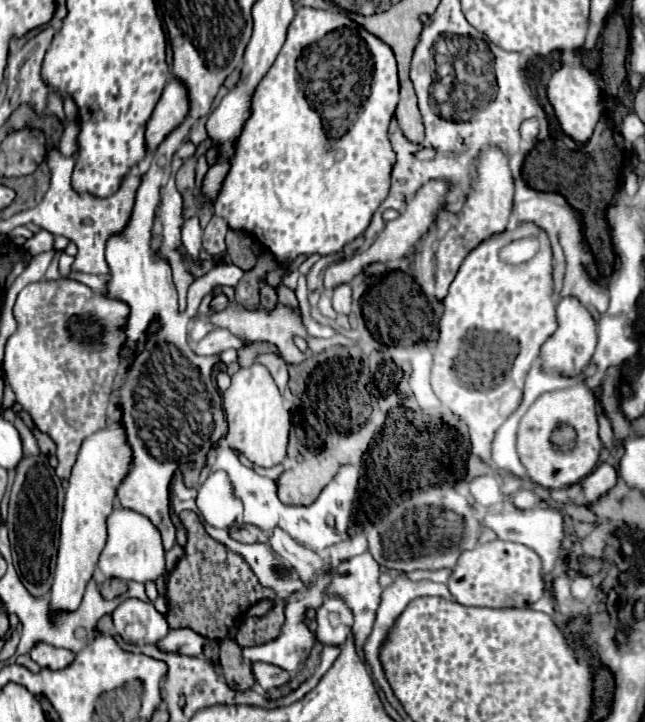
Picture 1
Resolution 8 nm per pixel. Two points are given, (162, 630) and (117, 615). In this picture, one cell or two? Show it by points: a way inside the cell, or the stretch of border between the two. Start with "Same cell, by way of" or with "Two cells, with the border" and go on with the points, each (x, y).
Same cell, by way of (151, 610), (136, 605)

